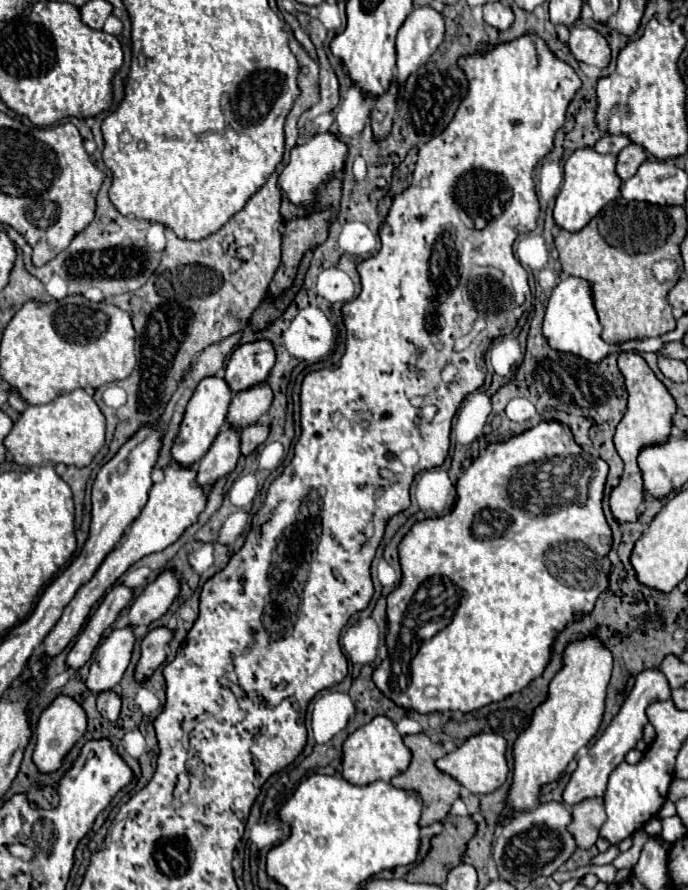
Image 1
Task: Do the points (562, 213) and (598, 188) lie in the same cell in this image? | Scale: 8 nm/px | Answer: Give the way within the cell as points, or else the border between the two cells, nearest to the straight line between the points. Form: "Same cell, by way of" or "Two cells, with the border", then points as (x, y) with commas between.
Same cell, by way of (580, 201), (591, 192)

